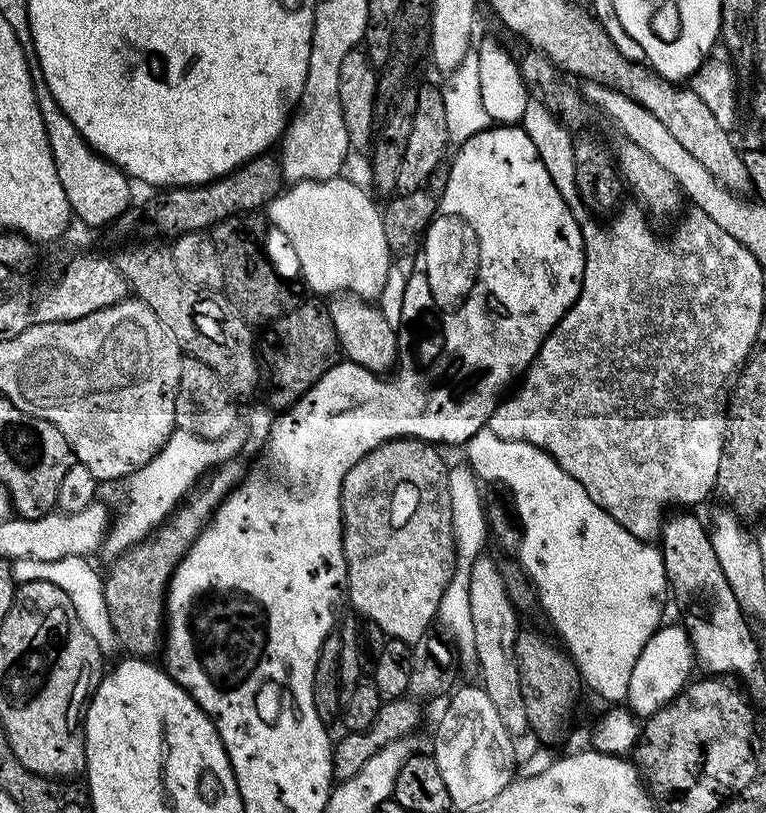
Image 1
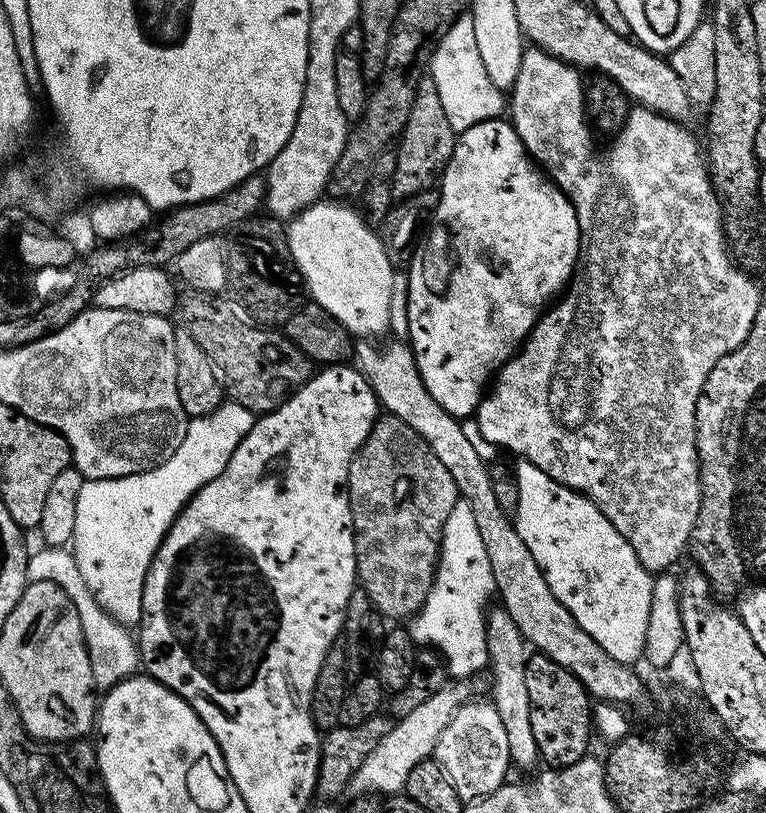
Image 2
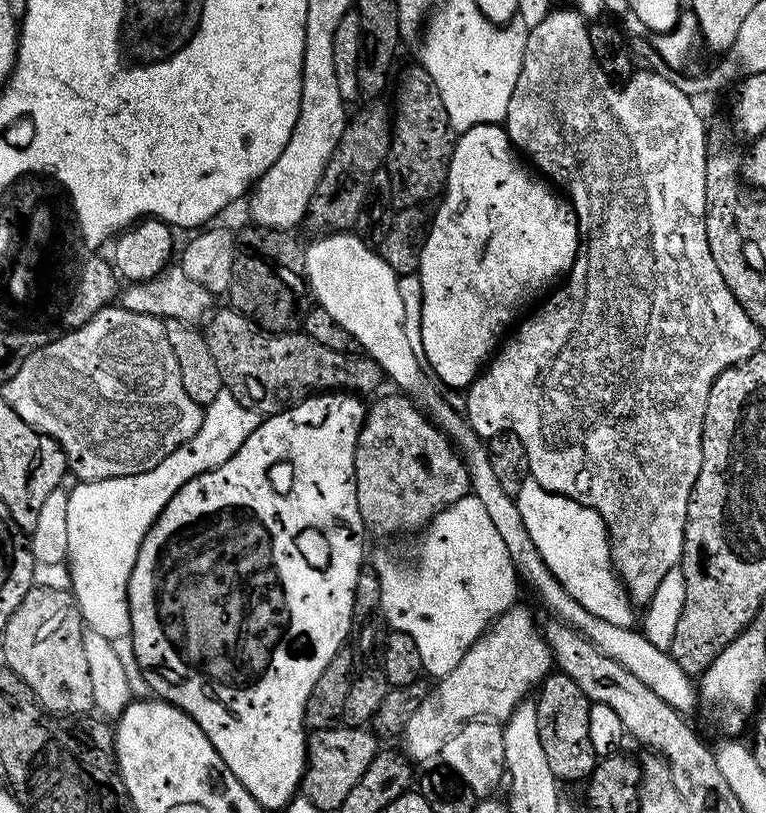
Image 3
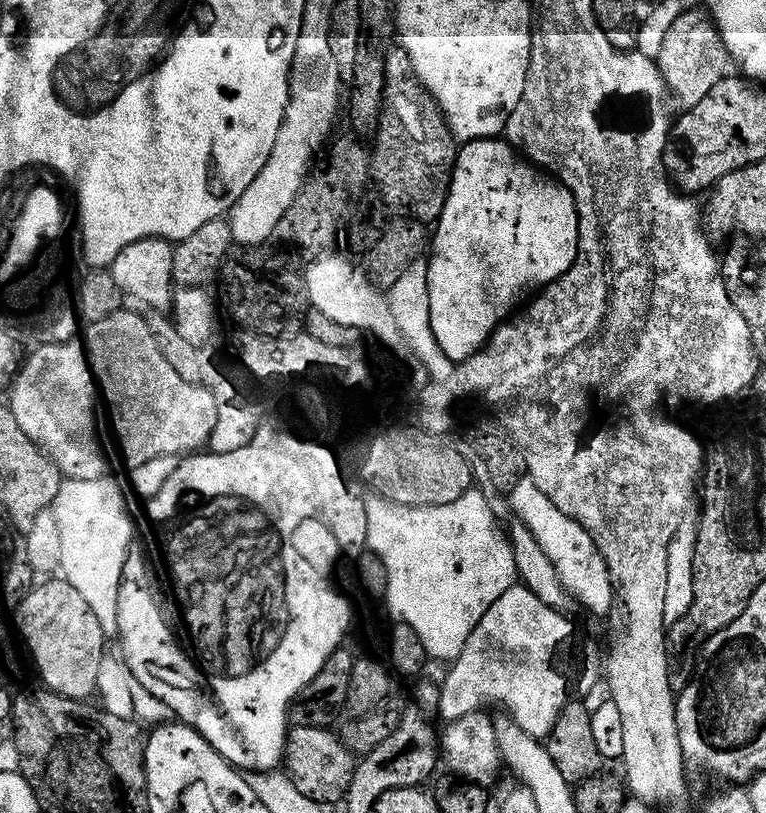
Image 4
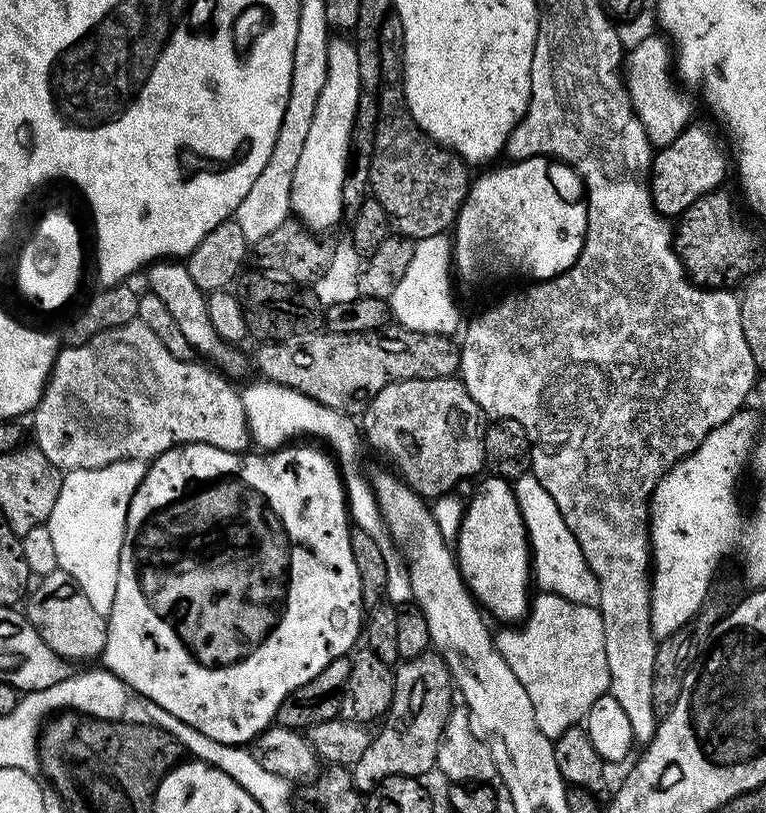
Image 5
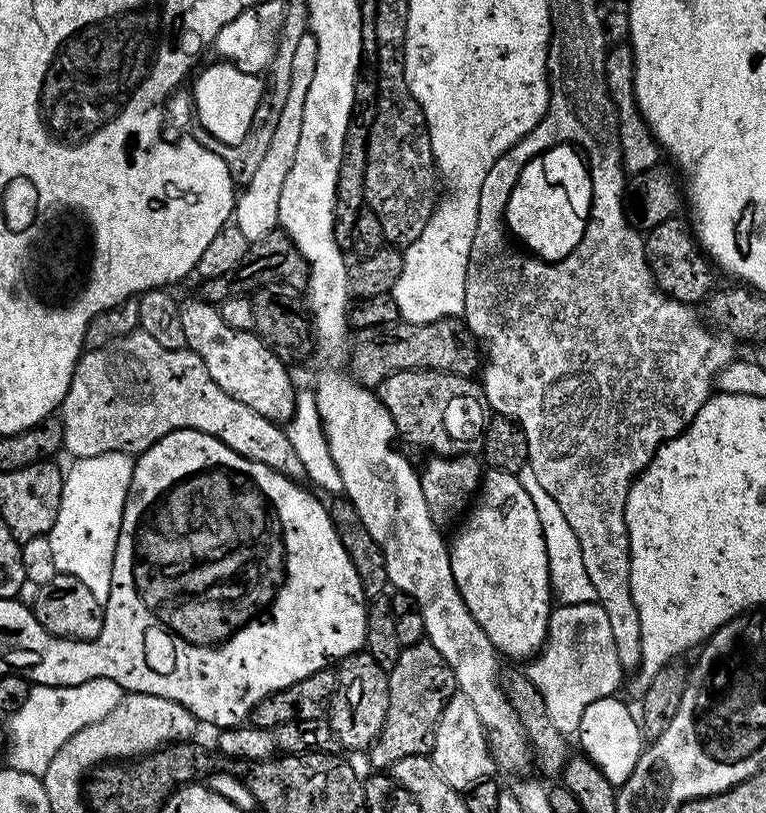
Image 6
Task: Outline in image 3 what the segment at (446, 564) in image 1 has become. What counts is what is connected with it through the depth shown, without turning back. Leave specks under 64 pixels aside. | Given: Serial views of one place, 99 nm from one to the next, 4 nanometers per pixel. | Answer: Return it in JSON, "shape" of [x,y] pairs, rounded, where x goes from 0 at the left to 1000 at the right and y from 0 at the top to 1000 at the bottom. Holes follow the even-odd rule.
{"shape":[[[517,486],[522,487],[499,488],[477,506],[462,558],[467,627],[473,627],[477,651],[491,659],[547,656],[577,627],[614,605],[611,573],[591,542],[543,503],[531,486]],[[491,600],[501,600],[496,605],[501,620],[490,615]]]}

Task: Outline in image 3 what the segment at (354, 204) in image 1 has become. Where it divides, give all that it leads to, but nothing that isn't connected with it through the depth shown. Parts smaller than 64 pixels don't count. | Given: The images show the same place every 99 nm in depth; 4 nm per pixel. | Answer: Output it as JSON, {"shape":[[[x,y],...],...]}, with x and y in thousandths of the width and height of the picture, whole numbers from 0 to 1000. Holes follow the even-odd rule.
{"shape":[[[458,284],[423,288],[413,294],[418,295],[410,296],[403,303],[402,310],[399,305],[394,315],[399,343],[411,373],[424,379],[431,391],[445,399],[469,427],[471,423],[477,428],[471,429],[480,442],[496,451],[497,459],[505,466],[508,462],[522,476],[518,478],[531,480],[534,483],[550,482],[554,486],[552,501],[563,509],[568,520],[589,538],[594,550],[603,557],[603,565],[611,573],[615,609],[625,613],[629,622],[634,622],[634,632],[640,632],[650,657],[655,657],[655,667],[661,667],[661,677],[666,677],[666,686],[674,699],[675,710],[683,717],[685,713],[695,722],[696,731],[726,756],[722,759],[727,764],[752,772],[775,795],[781,795],[781,800],[786,800],[791,809],[802,809],[807,819],[817,819],[817,824],[822,824],[828,834],[843,839],[843,844],[849,844],[849,849],[854,849],[854,854],[859,854],[864,863],[869,863],[889,878],[898,878],[903,870],[907,872],[911,866],[910,843],[905,833],[902,836],[893,828],[892,819],[883,813],[886,811],[876,801],[854,795],[854,790],[843,786],[839,776],[829,771],[802,770],[770,755],[768,750],[755,745],[755,740],[749,740],[749,736],[739,731],[734,716],[728,716],[728,711],[718,706],[713,691],[708,691],[708,681],[702,681],[702,672],[697,672],[697,667],[692,667],[692,657],[687,657],[687,642],[681,642],[681,632],[676,627],[672,614],[666,608],[661,608],[661,603],[655,603],[655,597],[645,584],[637,562],[636,545],[611,523],[610,515],[599,506],[595,508],[564,478],[565,469],[550,439],[535,427],[527,405],[525,362],[518,335],[497,317],[490,304],[482,304]]]}

